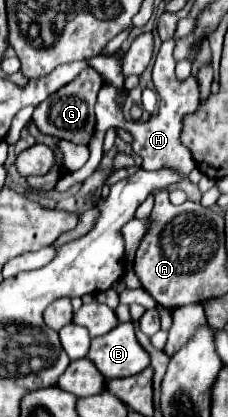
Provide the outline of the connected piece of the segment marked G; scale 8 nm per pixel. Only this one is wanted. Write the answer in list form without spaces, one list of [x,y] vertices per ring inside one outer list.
[[[85,68],[73,82],[65,84],[59,88],[55,94],[51,94],[47,100],[43,100],[35,112],[33,112],[33,124],[41,134],[59,138],[59,140],[69,140],[73,144],[89,144],[95,132],[95,102],[97,102],[97,92],[103,86],[103,78],[97,70]]]

